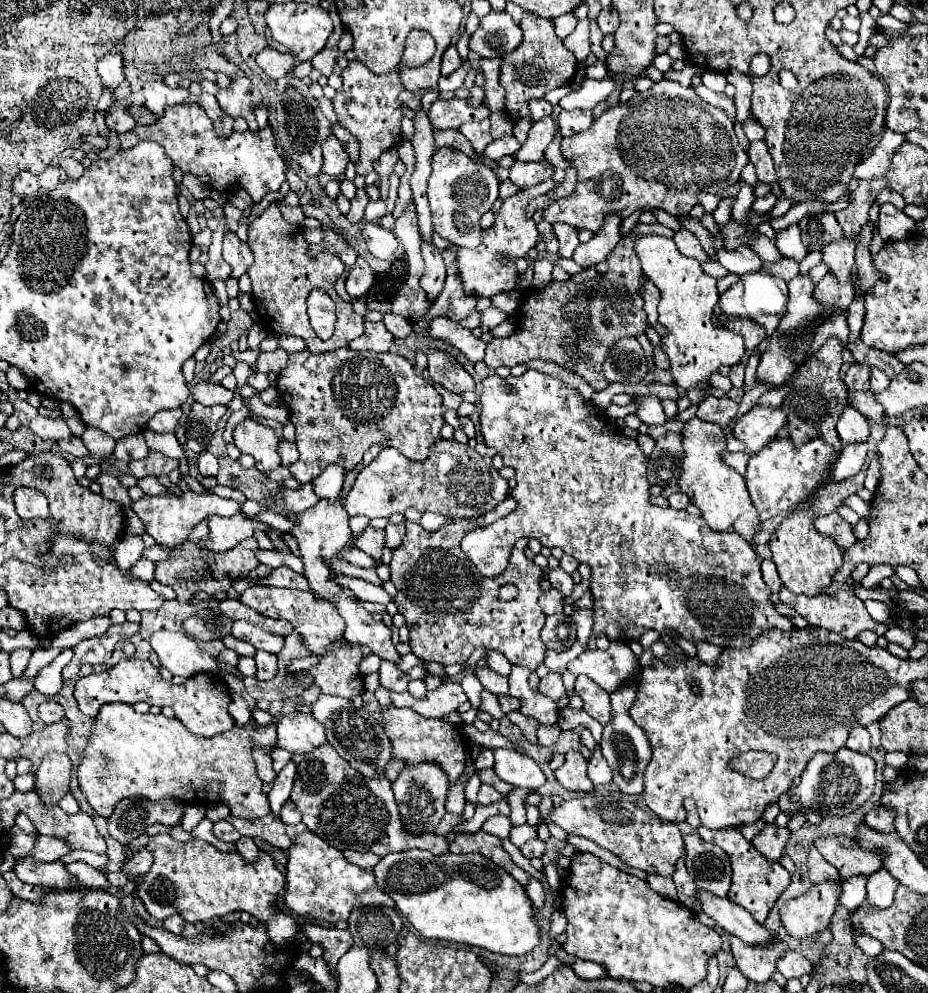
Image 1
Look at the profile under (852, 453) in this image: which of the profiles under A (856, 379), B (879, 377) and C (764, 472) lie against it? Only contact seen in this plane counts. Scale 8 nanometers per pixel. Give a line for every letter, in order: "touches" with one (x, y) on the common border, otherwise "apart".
A: apart
B: apart
C: touches (833, 465)

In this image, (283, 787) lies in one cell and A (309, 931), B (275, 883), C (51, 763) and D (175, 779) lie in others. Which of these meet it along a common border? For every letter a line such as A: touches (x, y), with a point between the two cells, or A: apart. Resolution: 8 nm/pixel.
A: apart
B: apart
C: apart
D: touches (268, 803)

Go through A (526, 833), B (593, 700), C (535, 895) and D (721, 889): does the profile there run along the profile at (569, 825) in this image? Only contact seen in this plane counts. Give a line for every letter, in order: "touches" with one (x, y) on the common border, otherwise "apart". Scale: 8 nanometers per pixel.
A: apart
B: apart
C: apart
D: touches (683, 844)

